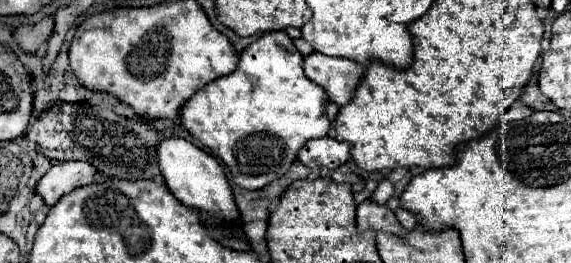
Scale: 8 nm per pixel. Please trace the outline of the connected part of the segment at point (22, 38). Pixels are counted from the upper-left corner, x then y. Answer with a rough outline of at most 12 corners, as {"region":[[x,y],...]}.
{"region":[[54,18],[18,26],[16,40],[26,52],[50,38]]}

